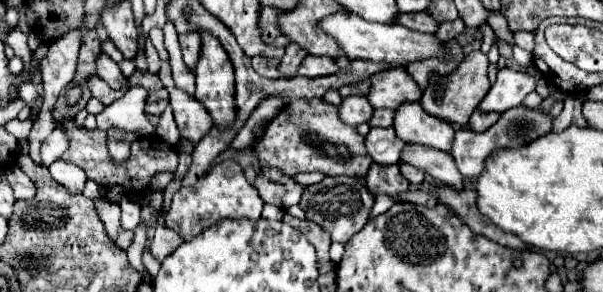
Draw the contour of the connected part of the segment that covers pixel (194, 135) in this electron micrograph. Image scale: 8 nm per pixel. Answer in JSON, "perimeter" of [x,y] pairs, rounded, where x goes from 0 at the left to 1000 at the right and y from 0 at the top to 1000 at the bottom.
{"perimeter":[[[280,216],[267,223],[264,243],[264,271],[270,277],[270,298],[280,312],[280,339],[284,339],[284,373],[294,414],[294,435],[300,449],[300,469],[330,490],[337,462],[343,462],[343,449],[353,428],[350,394],[343,387],[343,373],[323,339],[323,325],[313,325],[310,312],[297,305],[287,284],[284,264],[284,229]]]}

